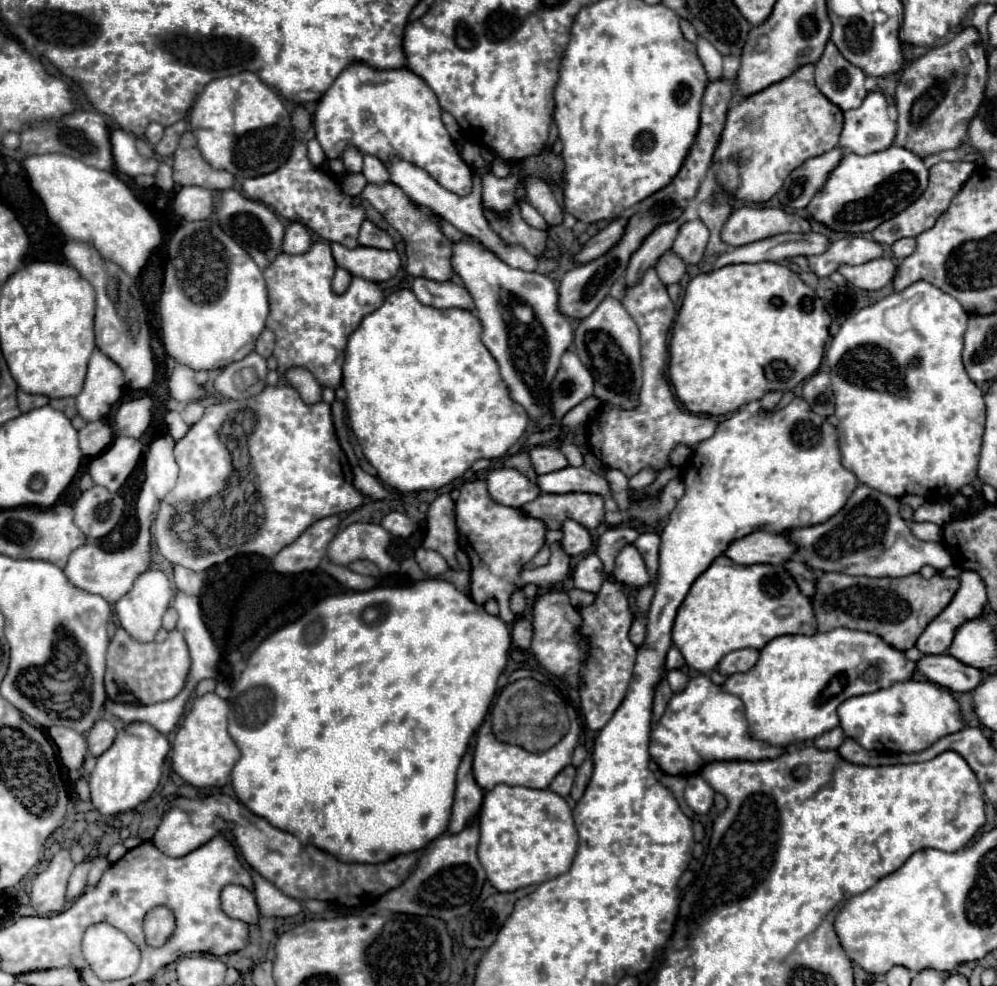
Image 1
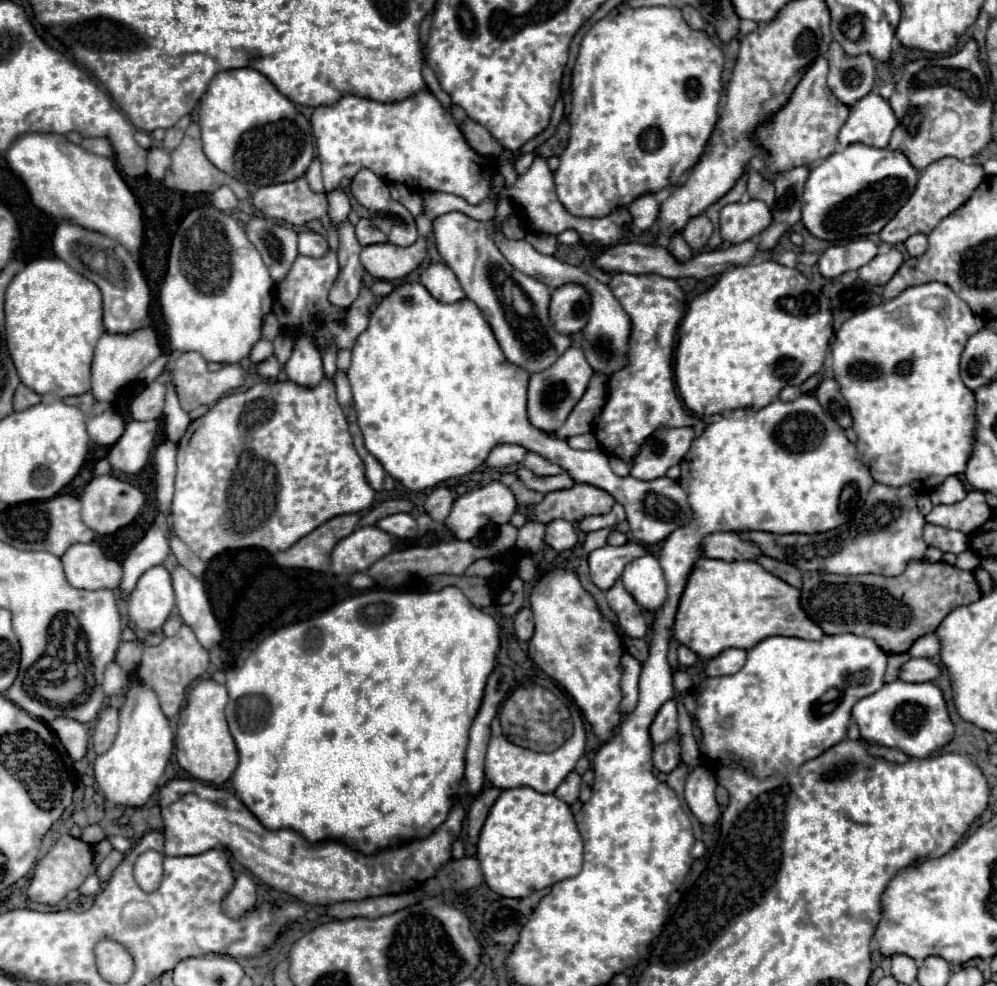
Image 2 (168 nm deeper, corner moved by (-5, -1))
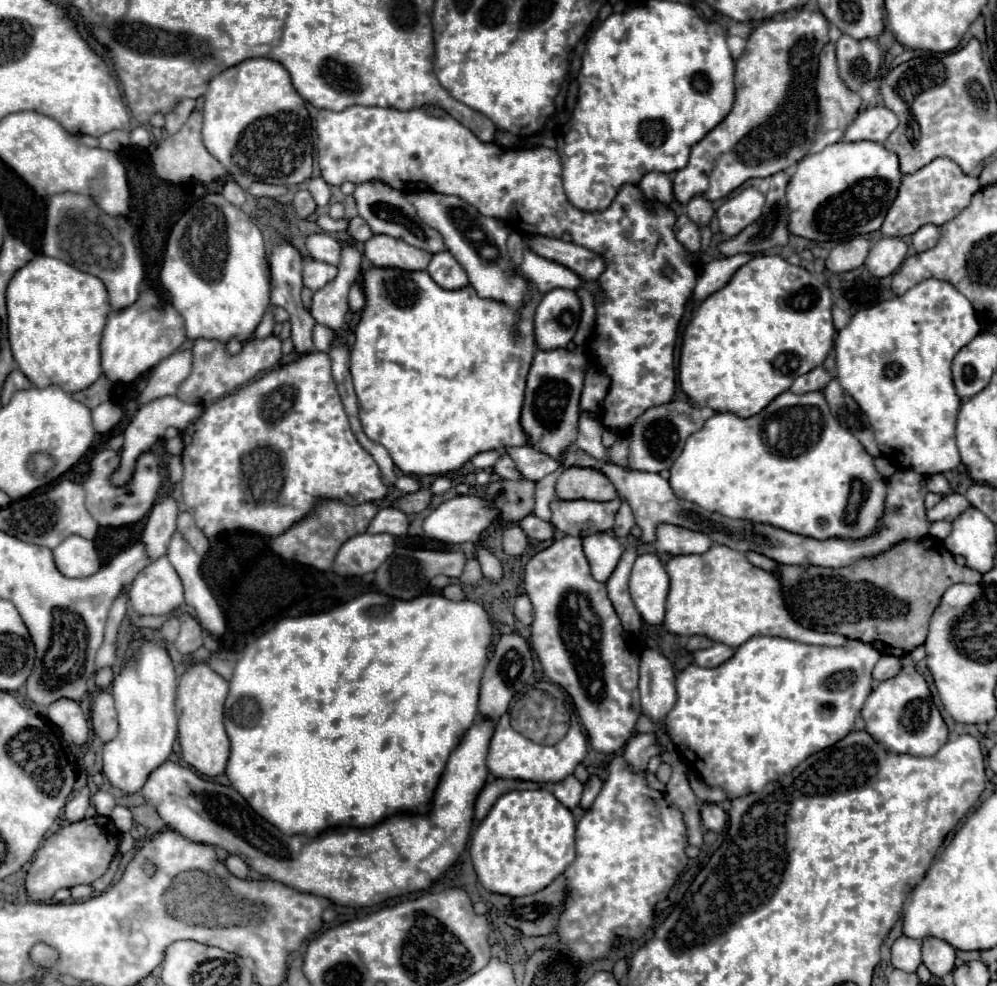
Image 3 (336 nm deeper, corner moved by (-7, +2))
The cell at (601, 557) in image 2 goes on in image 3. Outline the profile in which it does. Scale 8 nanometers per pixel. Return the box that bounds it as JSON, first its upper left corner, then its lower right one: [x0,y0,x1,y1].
[583,532,621,582]

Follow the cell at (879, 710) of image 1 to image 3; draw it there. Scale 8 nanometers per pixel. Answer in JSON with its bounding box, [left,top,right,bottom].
[861,656,949,756]

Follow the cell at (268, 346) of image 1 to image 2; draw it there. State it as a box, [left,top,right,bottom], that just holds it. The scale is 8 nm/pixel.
[263,313,281,339]

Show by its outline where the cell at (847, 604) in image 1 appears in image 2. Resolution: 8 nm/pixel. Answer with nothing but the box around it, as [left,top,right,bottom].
[801,561,981,655]

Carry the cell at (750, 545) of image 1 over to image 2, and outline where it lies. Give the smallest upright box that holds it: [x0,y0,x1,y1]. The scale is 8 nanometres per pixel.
[701,533,761,561]

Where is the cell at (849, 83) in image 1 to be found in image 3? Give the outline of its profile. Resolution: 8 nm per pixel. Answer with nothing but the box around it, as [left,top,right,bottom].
[835,36,881,92]

